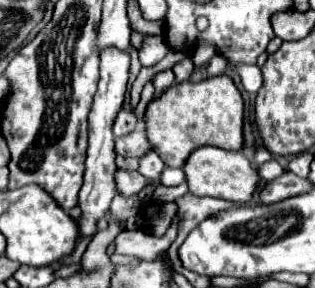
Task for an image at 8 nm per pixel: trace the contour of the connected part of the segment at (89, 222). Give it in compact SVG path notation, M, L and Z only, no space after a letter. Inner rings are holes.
M103 48L101 50L101 80L99 80L99 90L95 94L95 104L89 114L89 150L87 150L85 184L79 192L79 208L83 210L83 216L79 220L81 236L93 234L97 230L95 222L105 216L105 210L109 210L109 204L117 192L117 188L115 188L115 172L117 172L115 158L117 158L117 154L113 150L115 138L113 138L111 126L113 126L113 120L125 100L129 66L131 66L131 58L129 58L127 50L119 50L119 48Z

